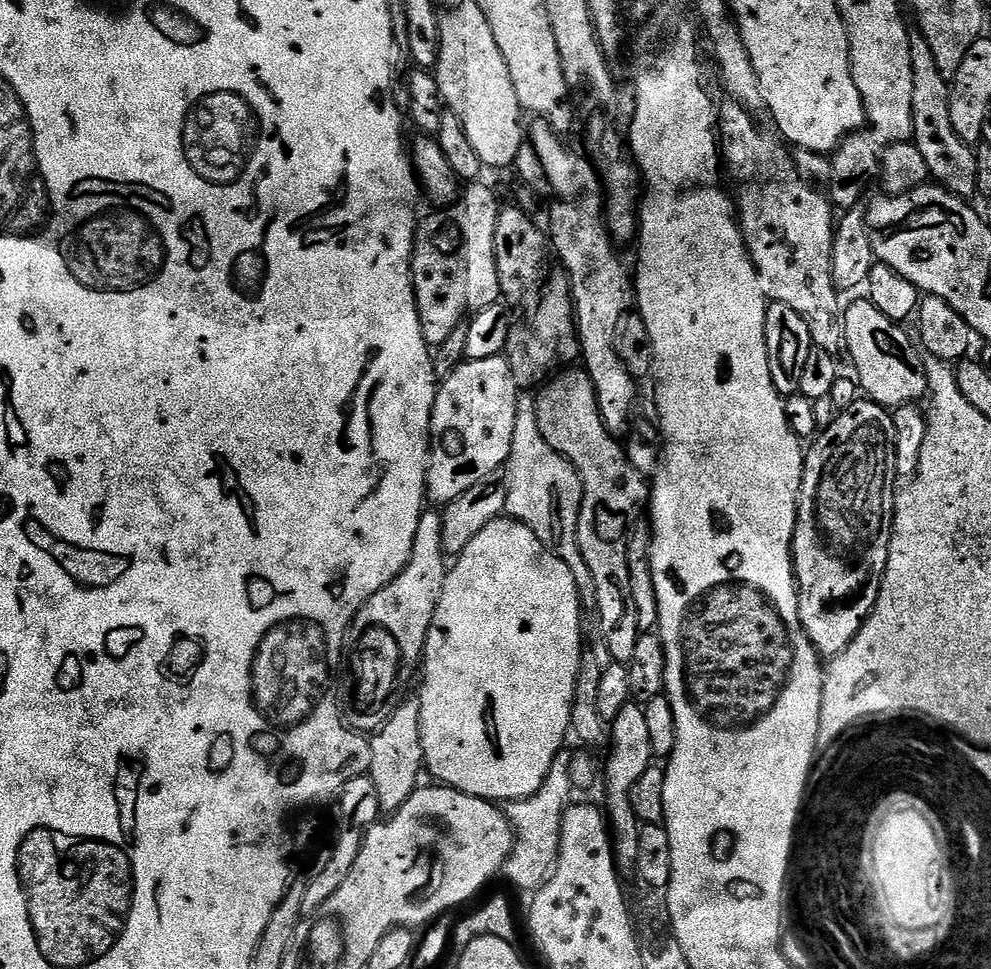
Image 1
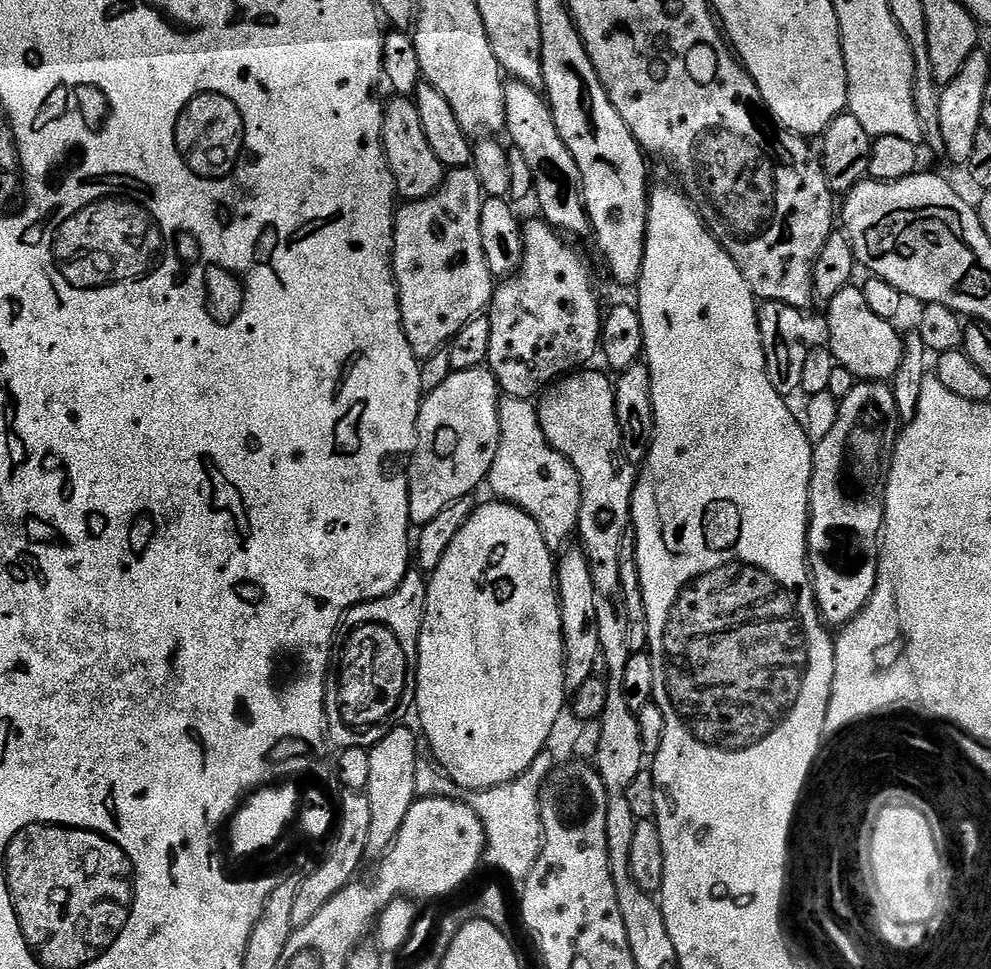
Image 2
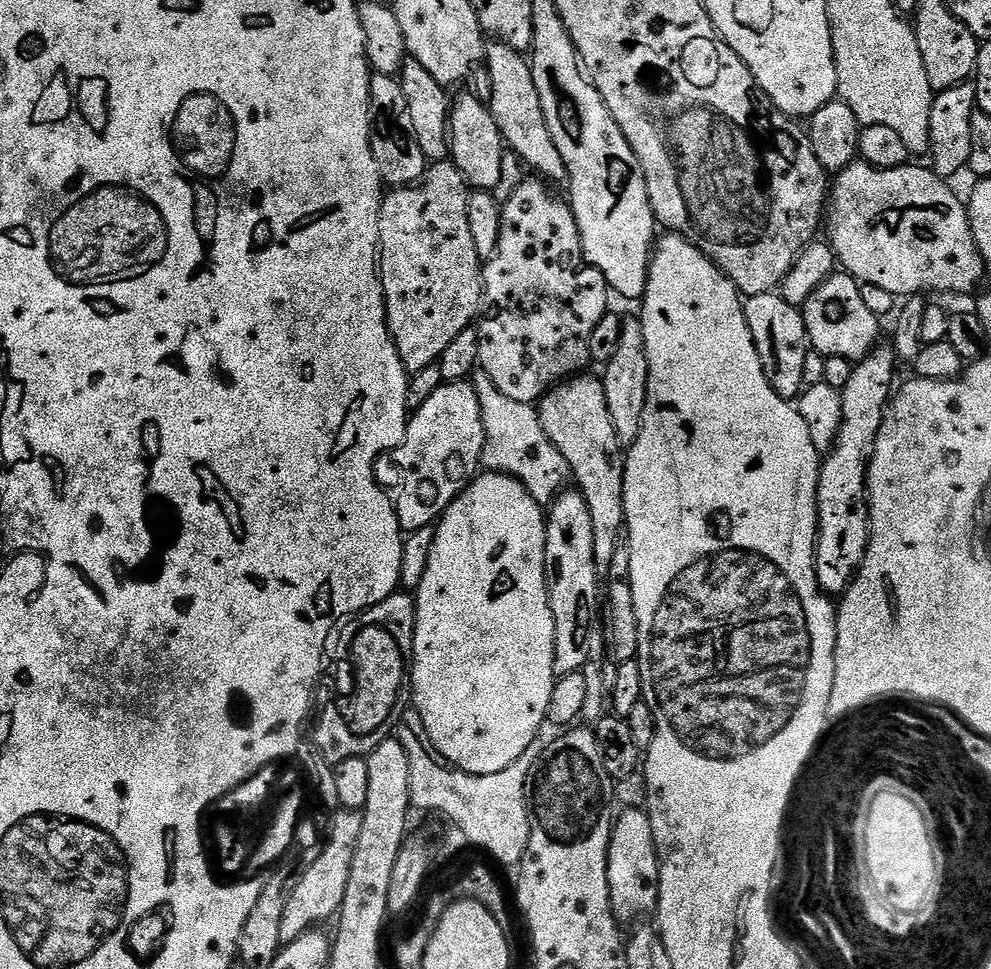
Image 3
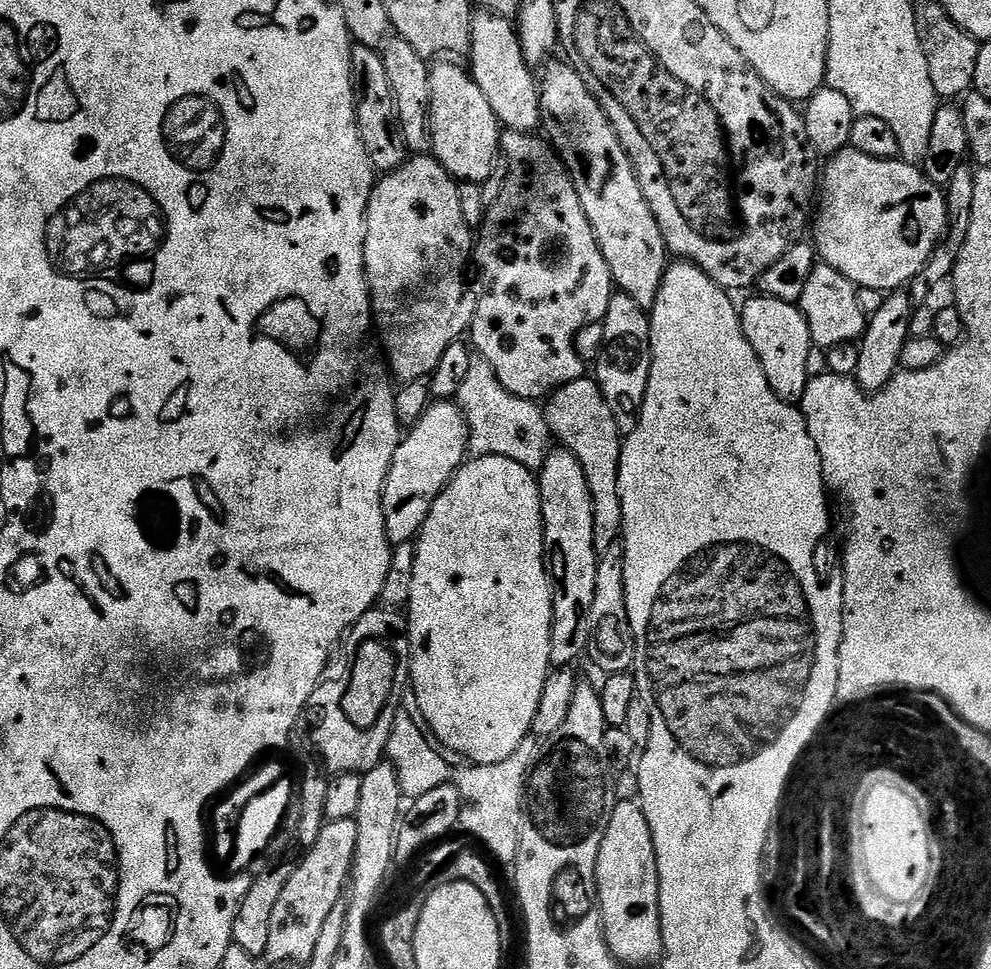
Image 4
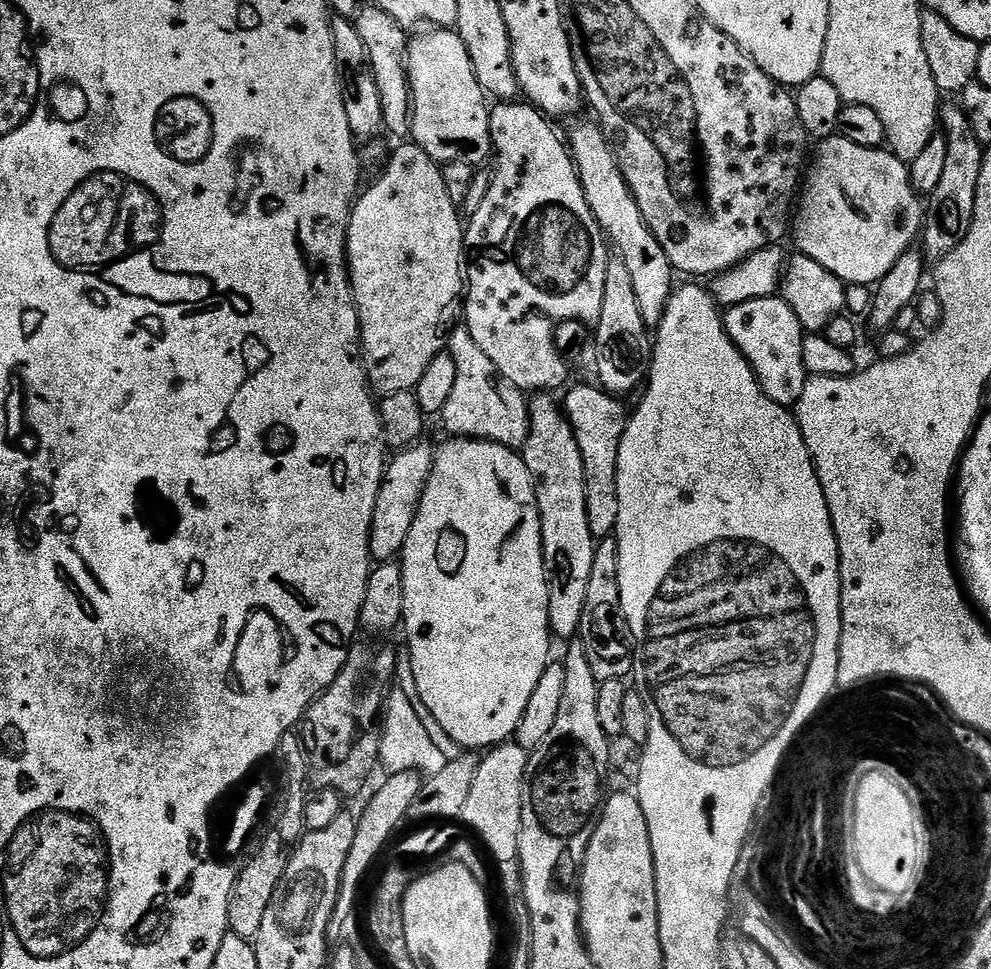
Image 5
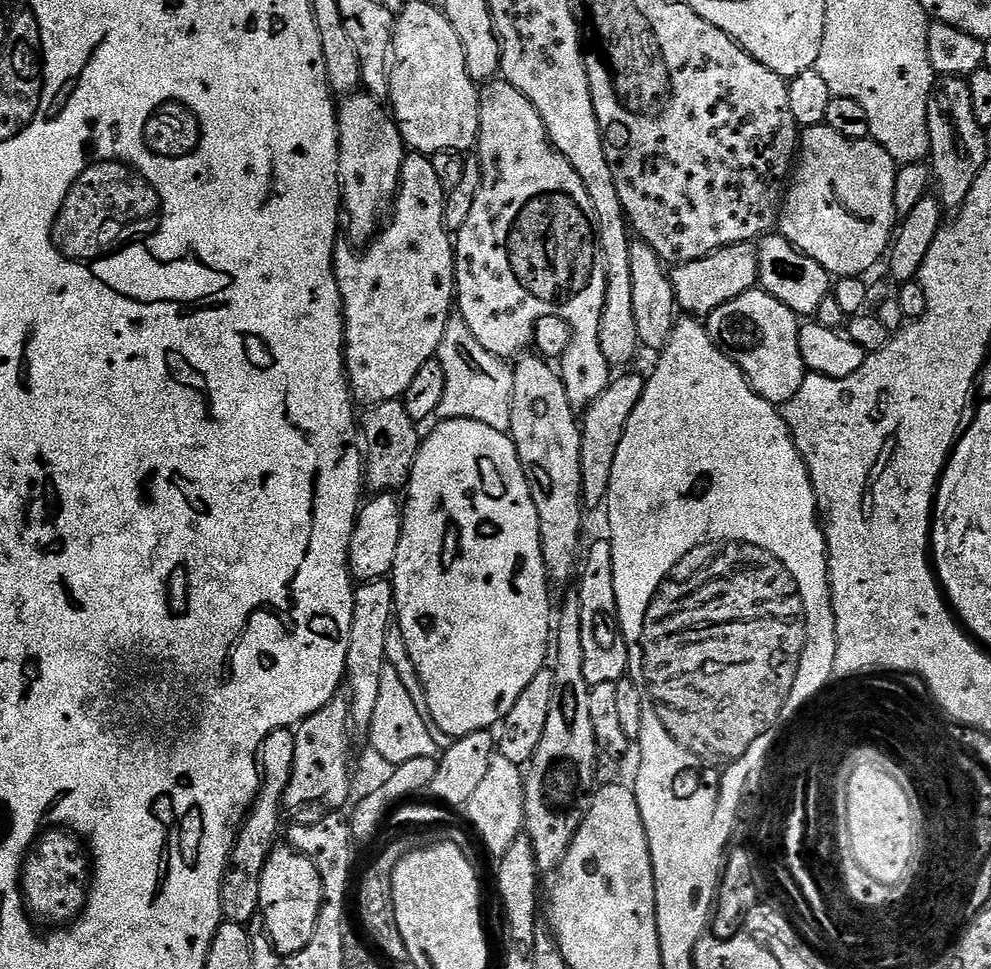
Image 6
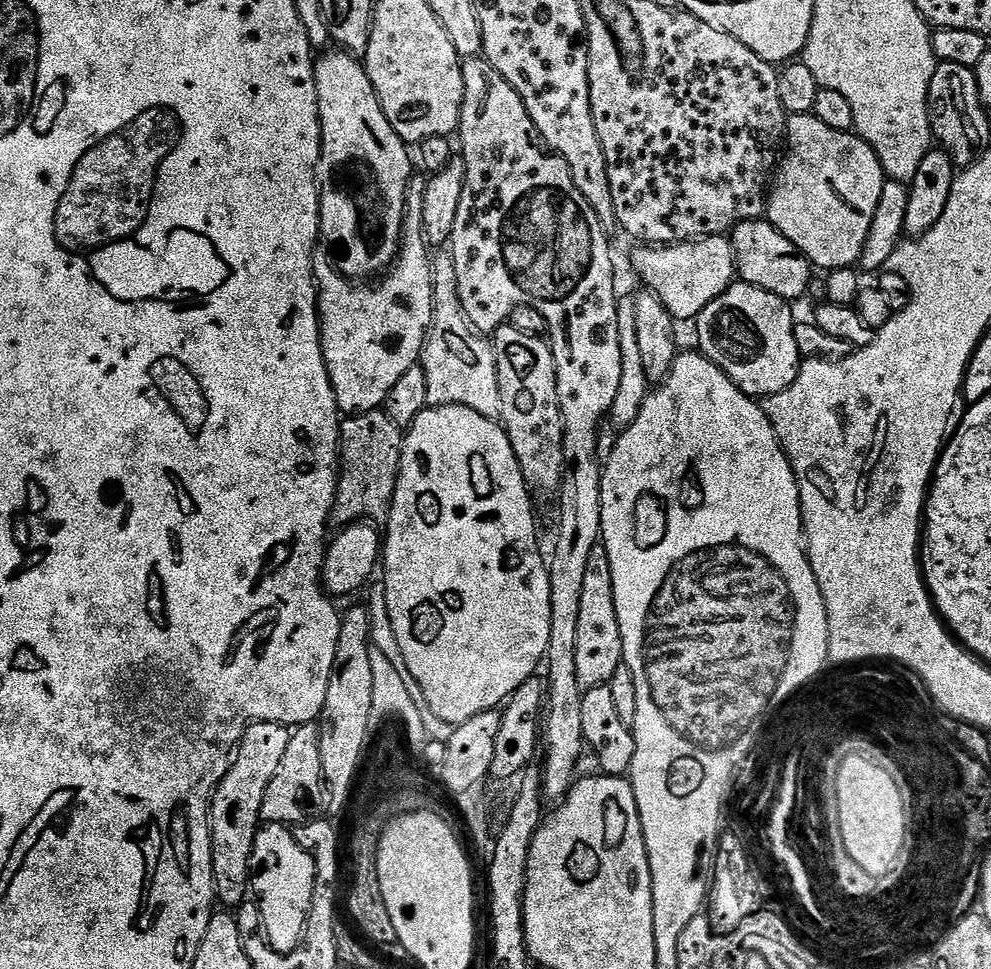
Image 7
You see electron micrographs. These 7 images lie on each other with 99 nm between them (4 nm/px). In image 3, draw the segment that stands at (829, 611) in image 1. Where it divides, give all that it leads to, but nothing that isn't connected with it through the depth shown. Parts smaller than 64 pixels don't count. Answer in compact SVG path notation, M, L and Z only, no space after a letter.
M877 346L853 367L850 380L840 392L842 402L842 422L836 435L834 447L823 457L818 482L818 498L816 499L816 515L818 517L818 535L816 538L816 577L823 592L829 597L839 597L852 585L860 563L868 549L868 533L870 531L870 513L868 511L868 464L876 449L876 439L880 427L884 425L890 401L894 395L892 383L896 380L896 364L898 357L890 346Z

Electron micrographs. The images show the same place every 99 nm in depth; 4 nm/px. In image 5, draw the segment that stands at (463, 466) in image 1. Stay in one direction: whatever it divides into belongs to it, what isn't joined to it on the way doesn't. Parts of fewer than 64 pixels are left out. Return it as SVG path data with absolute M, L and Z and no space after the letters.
M424 442L415 446L405 447L395 453L396 457L387 461L384 470L384 480L378 490L378 502L374 506L374 522L372 523L372 559L376 562L392 562L403 553L404 543L410 534L410 526L414 526L414 518L418 514L420 499L424 493L424 487L428 481L428 475L432 469L433 449L427 448Z

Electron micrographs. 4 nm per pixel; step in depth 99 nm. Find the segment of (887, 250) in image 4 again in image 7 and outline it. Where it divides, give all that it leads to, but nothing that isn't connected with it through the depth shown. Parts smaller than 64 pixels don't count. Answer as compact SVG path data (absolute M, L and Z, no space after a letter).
M789 116L786 151L770 184L766 219L817 269L851 268L859 261L884 193L884 167L855 131L830 130L816 116Z

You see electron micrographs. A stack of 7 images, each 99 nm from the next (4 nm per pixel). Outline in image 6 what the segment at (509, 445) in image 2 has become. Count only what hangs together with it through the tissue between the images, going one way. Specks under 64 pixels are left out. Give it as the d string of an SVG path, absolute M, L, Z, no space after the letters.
M458 314L448 317L446 330L442 334L442 342L438 346L435 359L440 361L442 374L446 376L446 388L442 390L442 402L438 402L436 416L440 420L473 420L482 422L482 426L494 426L494 430L508 432L510 418L512 417L512 394L514 392L514 380L512 368L501 357L490 354L474 334L470 334L470 326Z

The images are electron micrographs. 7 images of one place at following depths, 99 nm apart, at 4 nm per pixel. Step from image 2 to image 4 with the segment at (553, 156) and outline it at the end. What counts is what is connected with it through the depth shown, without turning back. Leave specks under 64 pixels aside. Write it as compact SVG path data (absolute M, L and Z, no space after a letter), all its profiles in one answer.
M483 10L473 11L470 22L470 46L466 53L472 59L470 75L482 90L490 110L505 129L514 132L535 133L540 123L540 90L537 73L528 65L522 54L520 36L516 25L507 16Z

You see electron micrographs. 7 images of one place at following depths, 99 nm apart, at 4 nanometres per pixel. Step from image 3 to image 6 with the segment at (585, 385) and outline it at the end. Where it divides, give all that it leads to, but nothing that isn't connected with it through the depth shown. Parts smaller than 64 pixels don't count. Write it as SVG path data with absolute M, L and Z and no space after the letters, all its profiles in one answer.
M632 372L609 383L608 388L588 408L583 409L580 424L580 495L585 509L605 503L610 490L610 470L614 470L614 454L618 454L618 442L630 422L630 414L644 393L645 377Z

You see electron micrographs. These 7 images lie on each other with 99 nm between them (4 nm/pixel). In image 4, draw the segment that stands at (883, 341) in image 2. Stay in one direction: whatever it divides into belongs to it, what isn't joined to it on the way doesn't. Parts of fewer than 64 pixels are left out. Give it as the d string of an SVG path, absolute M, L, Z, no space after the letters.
M817 263L813 268L804 283L798 307L810 326L810 338L815 347L827 350L839 344L859 341L863 336L866 317L858 306L856 289L855 284L852 284L842 274L838 274L838 270L834 270L826 263Z

